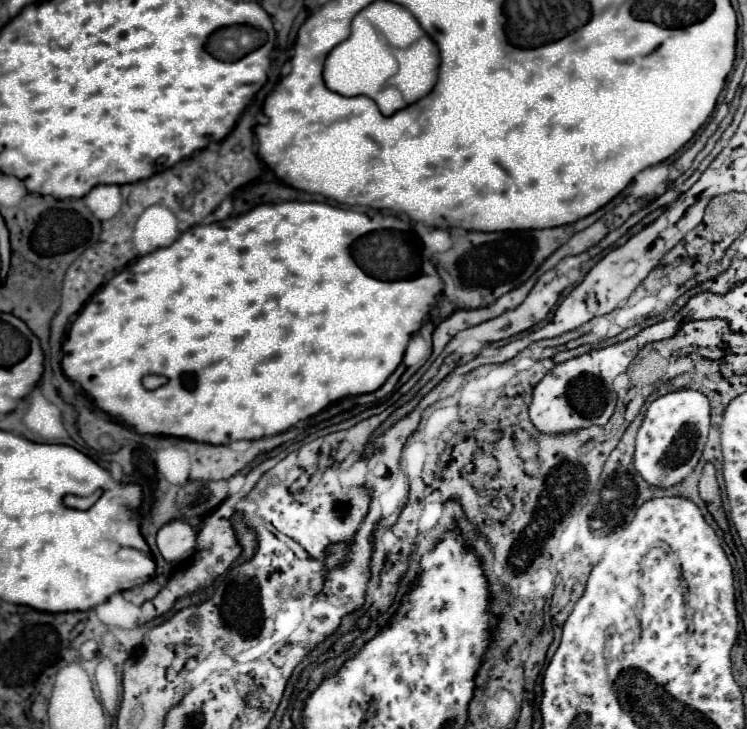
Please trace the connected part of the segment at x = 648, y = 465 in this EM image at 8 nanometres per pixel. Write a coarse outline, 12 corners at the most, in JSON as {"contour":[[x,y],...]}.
{"contour":[[679,390],[649,404],[633,466],[647,484],[689,476],[709,400]]}

